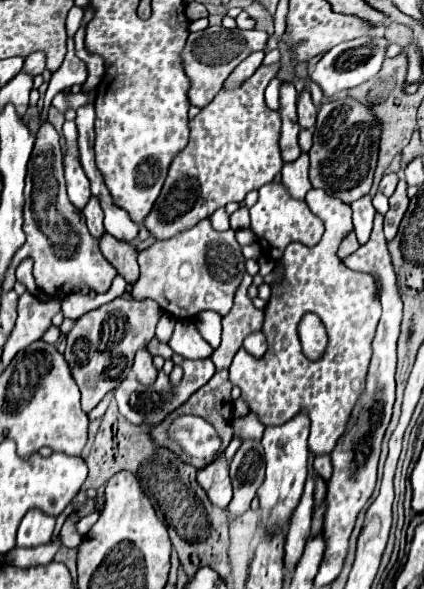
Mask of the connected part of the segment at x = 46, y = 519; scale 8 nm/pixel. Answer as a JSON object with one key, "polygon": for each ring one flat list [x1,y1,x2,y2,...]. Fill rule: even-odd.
{"polygon":[[31,509,19,525,17,547,37,547,49,543,53,537,53,529,55,529,55,517,45,515,39,509]]}

